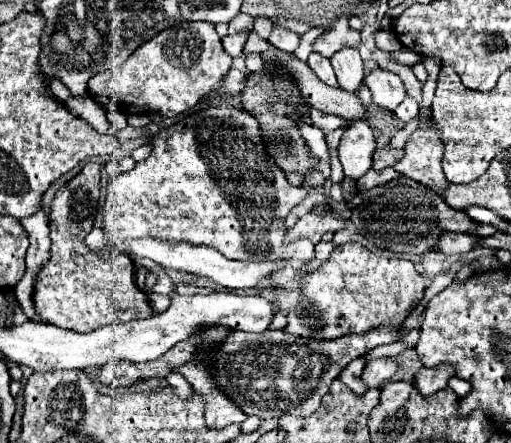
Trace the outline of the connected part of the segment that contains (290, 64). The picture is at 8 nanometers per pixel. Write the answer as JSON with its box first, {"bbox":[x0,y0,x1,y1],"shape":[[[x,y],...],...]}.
{"bbox":[262,47,362,121],"shape":[[[270,47],[268,51],[262,53],[262,59],[270,63],[286,65],[286,71],[296,79],[296,83],[300,85],[300,93],[310,107],[332,113],[332,115],[340,115],[348,121],[362,119],[362,103],[358,101],[358,97],[342,89],[332,89],[324,85],[312,73],[312,69],[300,59],[296,59],[292,53],[284,53],[276,47]]]}

